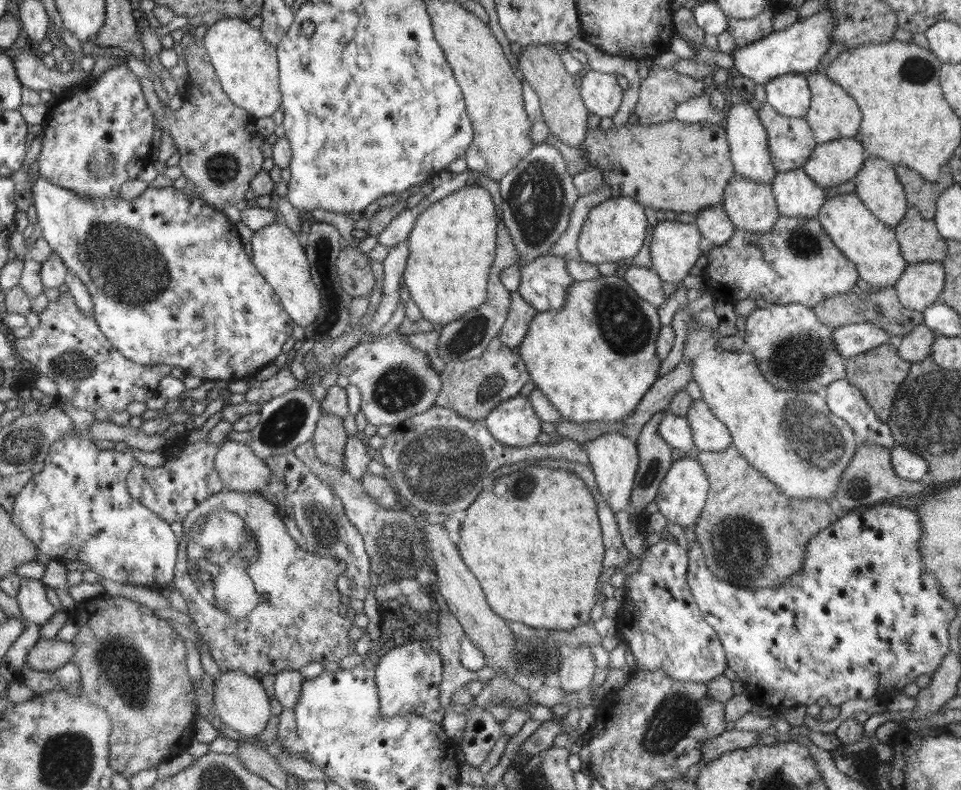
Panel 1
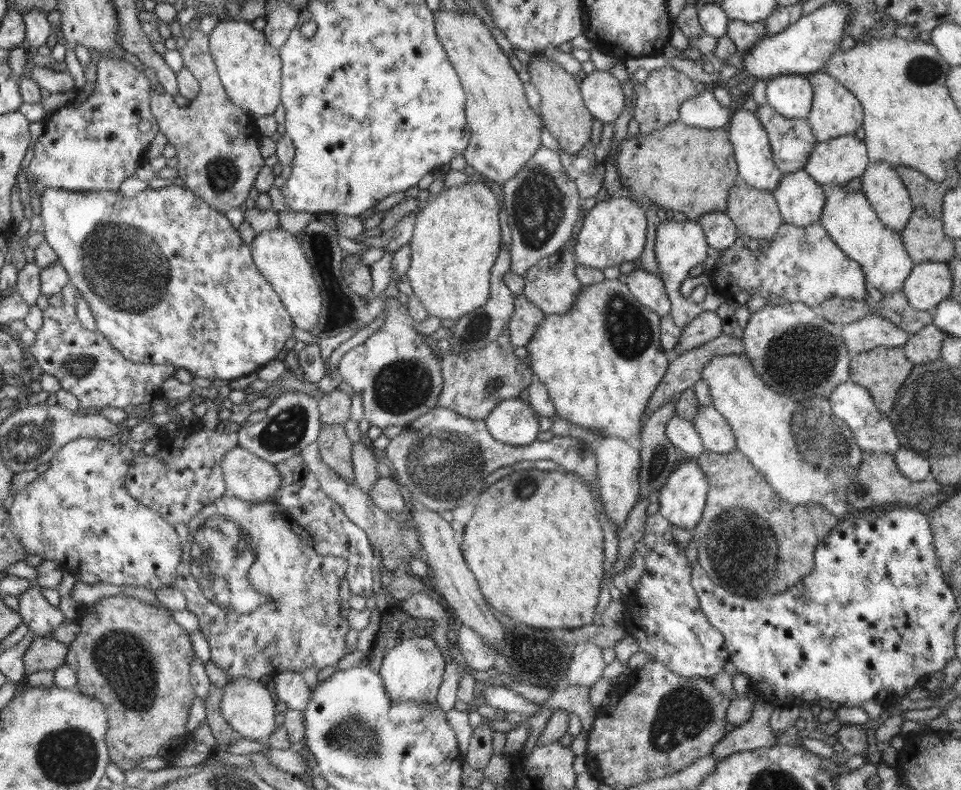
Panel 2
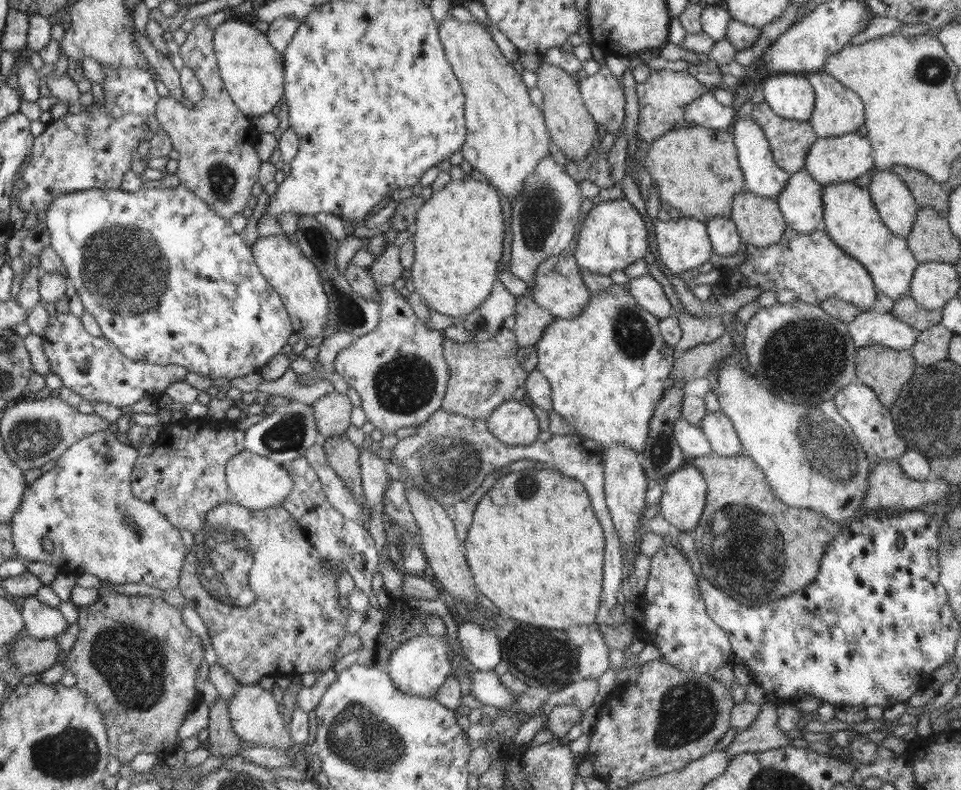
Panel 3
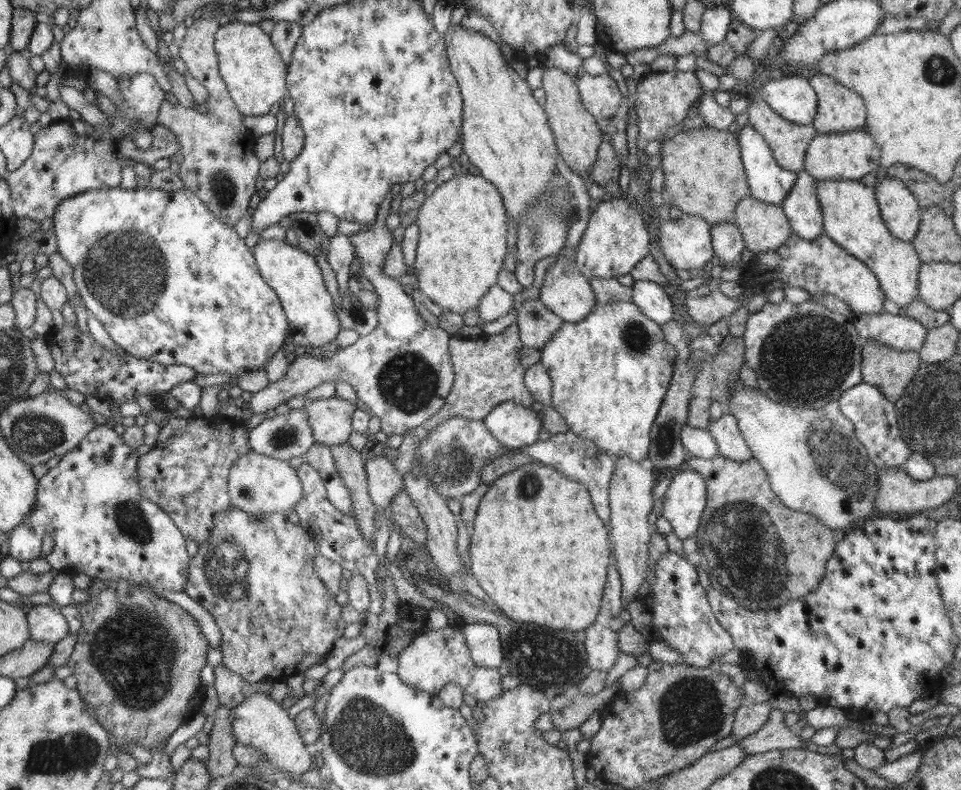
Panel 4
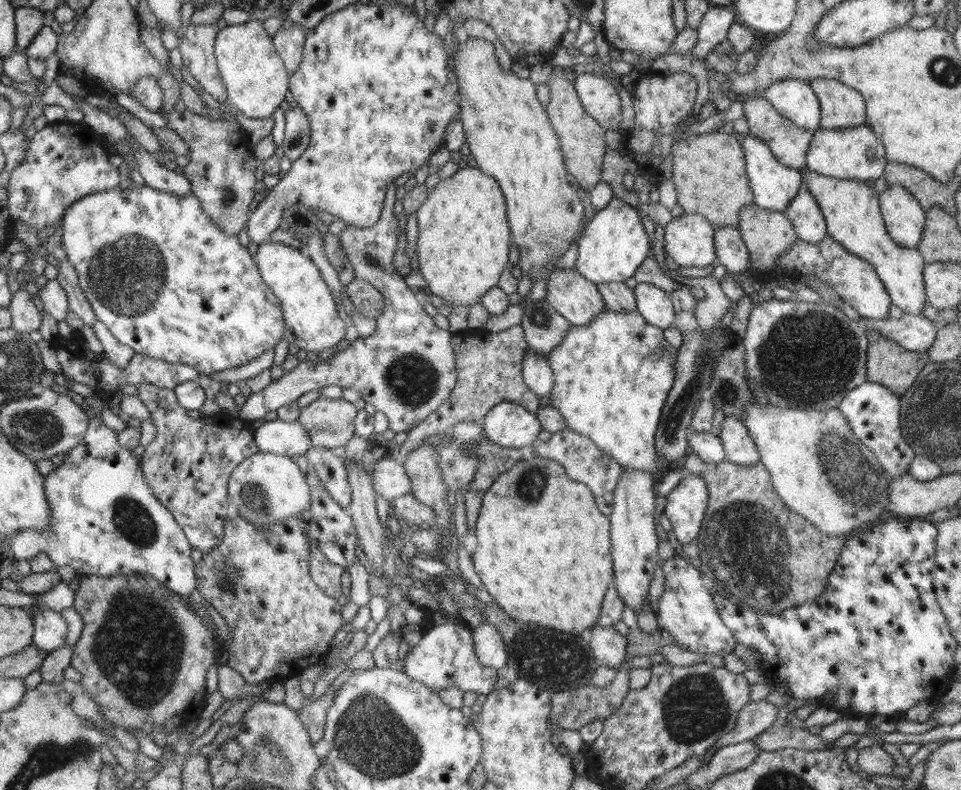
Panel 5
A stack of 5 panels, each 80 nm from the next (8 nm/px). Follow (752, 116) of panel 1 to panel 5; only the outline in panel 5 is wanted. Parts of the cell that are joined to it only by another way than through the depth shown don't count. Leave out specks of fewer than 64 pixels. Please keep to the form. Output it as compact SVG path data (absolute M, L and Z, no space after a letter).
M740 137L741 146L745 155L745 171L749 180L750 188L755 196L755 204L762 210L772 212L784 212L790 204L790 200L797 193L800 185L803 184L802 174L799 169L792 169L780 164L775 159L772 151L764 142L757 137Z

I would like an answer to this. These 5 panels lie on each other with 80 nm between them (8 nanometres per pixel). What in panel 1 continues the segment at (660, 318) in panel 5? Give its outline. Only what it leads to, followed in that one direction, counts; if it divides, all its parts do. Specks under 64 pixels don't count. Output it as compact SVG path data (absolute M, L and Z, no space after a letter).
M625 264L620 273L628 286L639 297L642 297L642 300L648 301L657 310L666 300L668 301L668 297L662 290L662 280L655 271L646 267Z

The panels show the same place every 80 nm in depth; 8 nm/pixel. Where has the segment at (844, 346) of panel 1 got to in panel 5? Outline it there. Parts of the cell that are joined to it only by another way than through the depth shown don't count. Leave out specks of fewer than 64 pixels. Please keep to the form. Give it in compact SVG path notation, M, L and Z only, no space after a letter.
M904 313L900 319L890 316L883 319L861 317L859 321L868 330L877 330L886 338L916 352L928 352L934 344L938 326L921 314L918 316Z

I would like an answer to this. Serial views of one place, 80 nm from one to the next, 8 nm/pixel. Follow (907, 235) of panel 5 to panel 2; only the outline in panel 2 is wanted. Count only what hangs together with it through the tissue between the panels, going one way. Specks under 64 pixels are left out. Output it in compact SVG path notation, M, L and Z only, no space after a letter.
M870 161L861 178L861 192L878 219L888 228L900 233L915 208L898 173L884 161Z

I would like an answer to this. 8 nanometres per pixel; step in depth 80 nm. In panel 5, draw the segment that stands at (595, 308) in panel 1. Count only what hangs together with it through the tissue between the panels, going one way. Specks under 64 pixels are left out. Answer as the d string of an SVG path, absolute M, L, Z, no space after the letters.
M610 311L597 314L588 324L571 325L564 340L546 359L553 372L550 404L564 417L568 429L594 441L594 444L623 467L653 474L666 466L655 451L656 429L675 377L677 349L666 342L663 330L651 325L638 311Z

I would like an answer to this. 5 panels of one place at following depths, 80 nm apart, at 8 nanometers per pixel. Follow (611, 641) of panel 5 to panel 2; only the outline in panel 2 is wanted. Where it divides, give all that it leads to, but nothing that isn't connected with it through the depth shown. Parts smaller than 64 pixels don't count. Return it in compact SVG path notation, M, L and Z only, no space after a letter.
M579 641L573 647L568 665L568 685L590 687L601 681L606 663L602 659L602 648L590 641Z

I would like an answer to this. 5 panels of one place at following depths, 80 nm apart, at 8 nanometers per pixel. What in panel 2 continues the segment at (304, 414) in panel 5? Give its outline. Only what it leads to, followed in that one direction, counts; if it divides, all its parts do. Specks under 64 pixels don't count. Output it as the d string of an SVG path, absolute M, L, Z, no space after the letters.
M338 388L318 398L320 420L325 425L343 425L351 417L351 396Z

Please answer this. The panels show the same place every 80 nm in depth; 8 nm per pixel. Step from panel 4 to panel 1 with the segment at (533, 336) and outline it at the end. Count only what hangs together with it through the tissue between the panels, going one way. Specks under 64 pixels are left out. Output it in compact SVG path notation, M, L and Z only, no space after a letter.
M518 291L511 292L510 300L506 322L498 331L497 337L506 346L514 348L520 346L537 310L525 301Z

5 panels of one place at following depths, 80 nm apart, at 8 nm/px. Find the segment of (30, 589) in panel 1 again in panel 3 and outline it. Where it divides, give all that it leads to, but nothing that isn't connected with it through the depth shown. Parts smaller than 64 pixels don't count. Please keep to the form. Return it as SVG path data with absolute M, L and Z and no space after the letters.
M36 596L23 598L20 601L20 613L26 624L26 634L38 640L56 639L68 628L66 620L58 609L42 604Z

